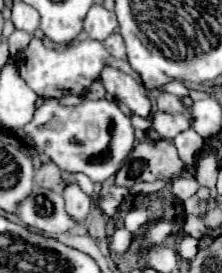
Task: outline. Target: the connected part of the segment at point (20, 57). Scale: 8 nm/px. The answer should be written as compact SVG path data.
M32 37L30 45L16 55L16 67L20 77L26 81L26 85L42 99L60 99L64 95L82 95L102 73L105 66L112 66L120 69L127 74L133 75L134 78L141 84L140 77L130 67L129 63L125 63L114 59L100 41L94 39L86 39L80 41L76 45L70 45L66 49L52 49L46 47L40 39Z

